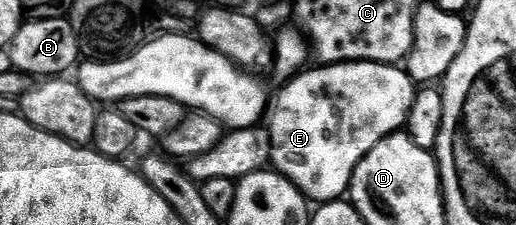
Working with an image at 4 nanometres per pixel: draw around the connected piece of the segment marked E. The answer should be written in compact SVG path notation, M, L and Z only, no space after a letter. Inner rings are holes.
M363 60L351 62L349 64L328 64L325 66L314 66L311 72L302 70L293 78L287 79L286 84L278 92L278 97L273 97L272 103L268 108L268 127L270 129L270 141L274 146L274 155L272 164L277 171L289 178L292 183L299 188L311 201L329 202L345 197L350 191L350 179L354 176L356 166L368 154L368 150L372 150L372 146L376 146L384 137L391 136L392 133L399 131L405 125L408 114L412 110L412 102L414 101L414 93L416 85L410 79L409 72L401 67L393 64L369 64Z

